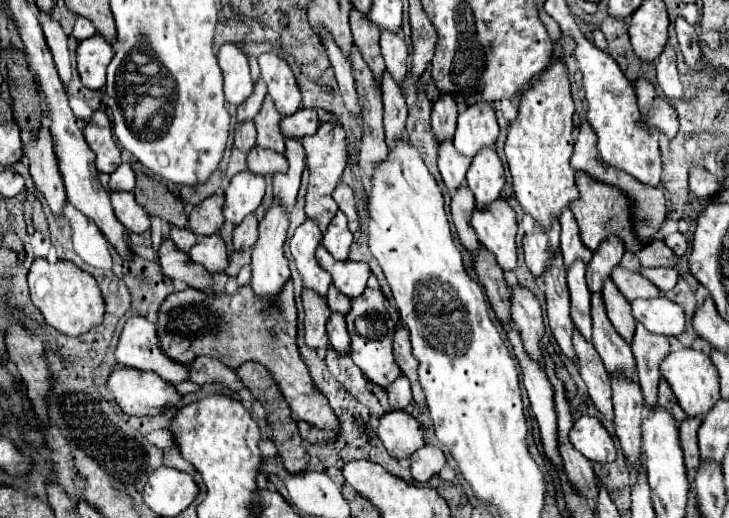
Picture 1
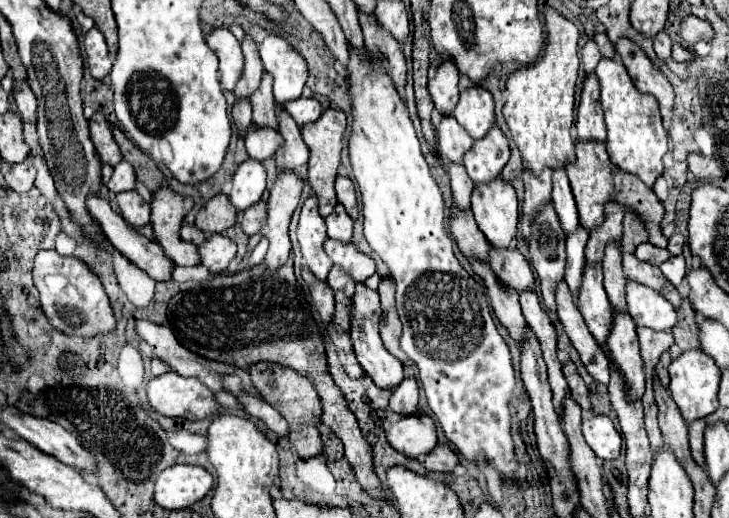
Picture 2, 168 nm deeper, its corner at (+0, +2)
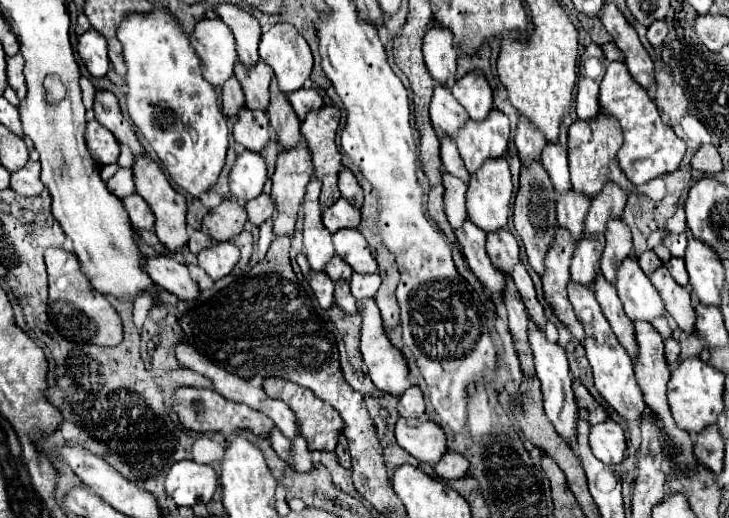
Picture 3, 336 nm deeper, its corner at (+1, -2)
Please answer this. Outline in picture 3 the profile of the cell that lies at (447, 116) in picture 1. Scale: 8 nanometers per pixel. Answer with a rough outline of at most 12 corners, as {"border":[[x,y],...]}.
{"border":[[433,23],[423,41],[425,65],[441,87],[453,87],[453,35]]}

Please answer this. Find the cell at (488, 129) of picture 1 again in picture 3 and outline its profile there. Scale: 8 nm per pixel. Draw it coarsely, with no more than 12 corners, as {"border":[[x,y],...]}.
{"border":[[481,71],[453,85],[453,97],[473,121],[493,109],[491,87]]}

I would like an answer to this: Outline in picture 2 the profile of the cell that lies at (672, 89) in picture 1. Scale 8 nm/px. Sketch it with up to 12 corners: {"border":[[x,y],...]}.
{"border":[[666,31],[654,35],[654,51],[662,61],[670,59],[670,41]]}

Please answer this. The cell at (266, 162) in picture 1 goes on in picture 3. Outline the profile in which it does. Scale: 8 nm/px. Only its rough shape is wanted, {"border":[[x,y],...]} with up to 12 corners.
{"border":[[241,109],[233,137],[261,153],[269,143],[269,119],[261,111]]}

